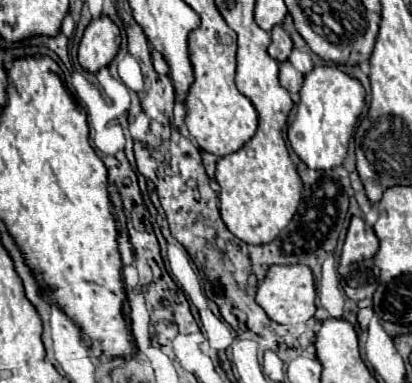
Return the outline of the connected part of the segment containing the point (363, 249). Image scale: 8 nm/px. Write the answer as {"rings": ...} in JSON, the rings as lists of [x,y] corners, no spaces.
{"rings":[[[361,218],[351,220],[351,226],[347,230],[347,238],[341,252],[341,266],[349,266],[353,262],[363,262],[375,256],[379,250],[379,240],[371,226],[367,226]]]}

